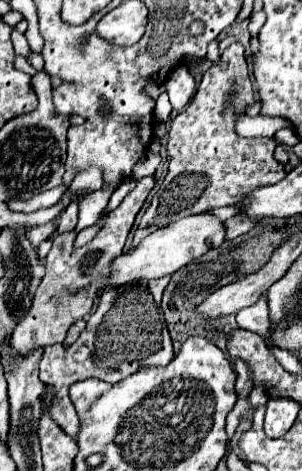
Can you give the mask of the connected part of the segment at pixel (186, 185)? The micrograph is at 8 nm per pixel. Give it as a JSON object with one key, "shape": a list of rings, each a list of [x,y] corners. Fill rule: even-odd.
{"shape":[[[232,43],[224,49],[220,61],[202,75],[198,91],[188,109],[178,113],[178,117],[172,121],[166,143],[170,153],[168,175],[154,191],[150,207],[142,215],[142,221],[136,229],[132,247],[146,235],[164,227],[164,223],[172,223],[182,215],[190,215],[190,211],[236,205],[236,201],[240,201],[240,197],[252,189],[284,179],[284,165],[274,159],[274,139],[244,139],[234,131],[236,115],[250,103],[254,103],[254,95],[244,59],[244,47],[240,43]]]}

